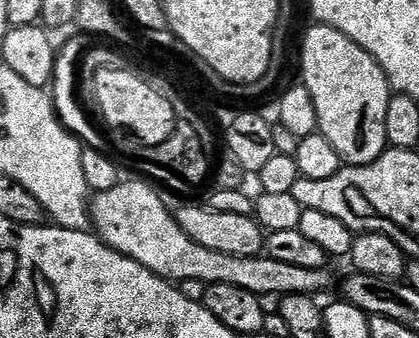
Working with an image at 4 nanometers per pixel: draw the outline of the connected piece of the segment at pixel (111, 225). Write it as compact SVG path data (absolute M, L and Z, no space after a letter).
M121 180L111 191L93 193L89 203L89 219L91 229L106 245L111 246L124 257L135 259L143 267L147 267L156 277L164 277L170 283L180 283L187 279L199 279L206 285L215 283L231 283L231 287L243 287L243 291L251 291L262 299L280 299L288 293L308 293L318 295L329 285L328 268L312 269L311 267L295 267L295 263L279 263L279 259L271 259L264 255L256 257L236 257L223 255L219 251L211 251L207 247L199 247L181 230L174 210L165 206L165 201L145 181Z

